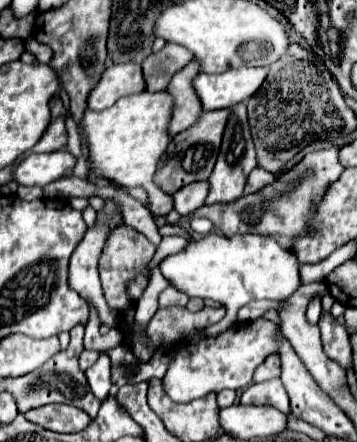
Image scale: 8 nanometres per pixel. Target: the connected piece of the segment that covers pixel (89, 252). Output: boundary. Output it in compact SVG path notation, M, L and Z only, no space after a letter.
M106 201L104 205L104 211L98 213L98 225L88 229L84 239L80 241L80 245L76 247L76 251L72 253L70 257L70 269L68 269L68 285L70 289L74 289L88 305L92 305L96 311L98 311L98 317L100 317L100 323L108 325L108 327L118 327L118 313L114 313L114 309L110 309L106 305L106 299L102 297L102 287L100 287L100 275L98 275L98 259L100 259L100 253L102 253L102 247L108 239L108 233L122 225L122 217L120 217L120 211L118 207L112 203L112 201Z

